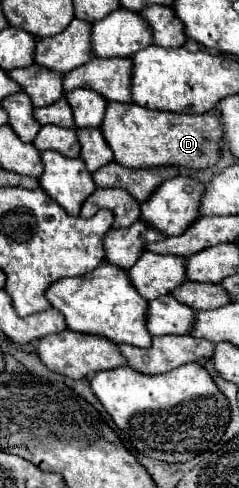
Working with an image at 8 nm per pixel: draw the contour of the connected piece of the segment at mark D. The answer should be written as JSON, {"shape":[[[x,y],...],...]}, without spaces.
{"shape":[[[108,103],[102,133],[114,151],[114,161],[132,169],[176,165],[198,171],[214,167],[218,163],[222,145],[222,127],[216,113],[176,115],[166,111],[152,111],[136,103]]]}

